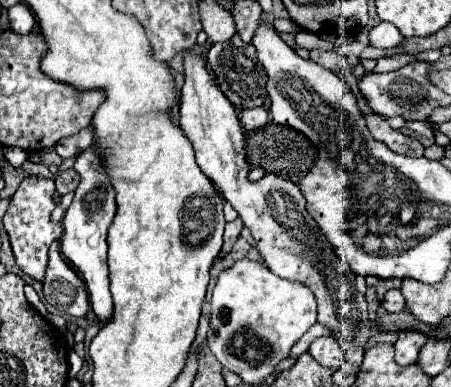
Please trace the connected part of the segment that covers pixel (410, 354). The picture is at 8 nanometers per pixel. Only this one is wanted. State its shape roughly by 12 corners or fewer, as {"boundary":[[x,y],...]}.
{"boundary":[[401,332],[395,342],[395,362],[409,366],[417,362],[427,342],[425,334]]}

